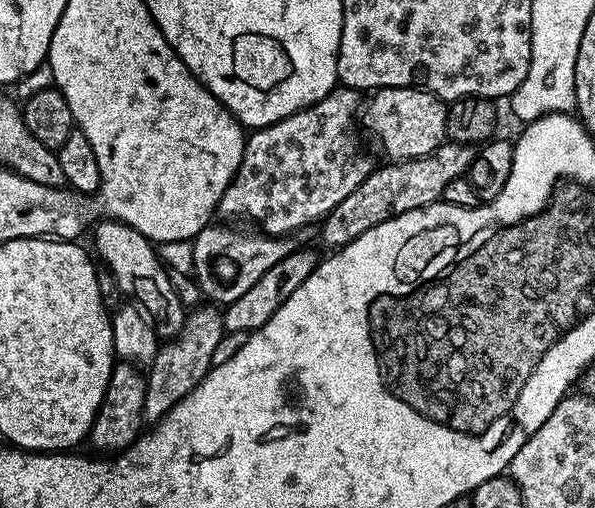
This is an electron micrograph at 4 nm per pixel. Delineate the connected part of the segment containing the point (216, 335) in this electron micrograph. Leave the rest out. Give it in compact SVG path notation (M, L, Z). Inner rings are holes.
M215 306L206 307L195 308L192 312L190 309L186 313L183 327L176 331L170 342L164 343L160 347L153 362L146 369L144 421L157 422L162 416L169 414L169 410L173 410L173 406L177 406L177 402L181 402L181 398L185 398L185 394L192 392L211 371L213 350L217 350L217 342L221 342L225 329L222 311Z

